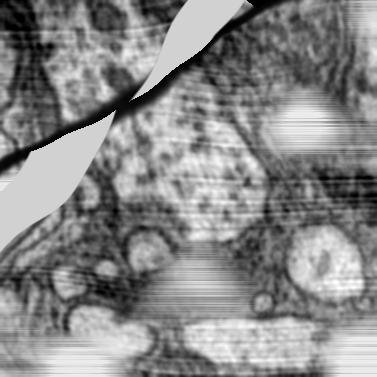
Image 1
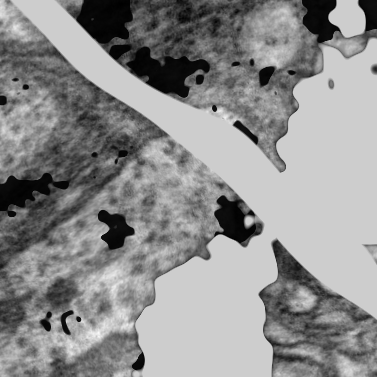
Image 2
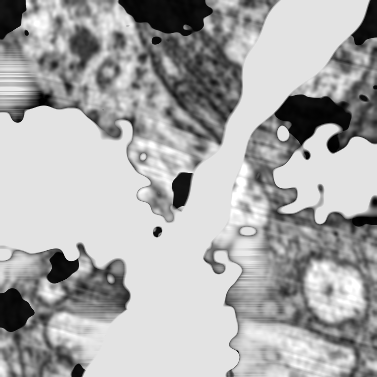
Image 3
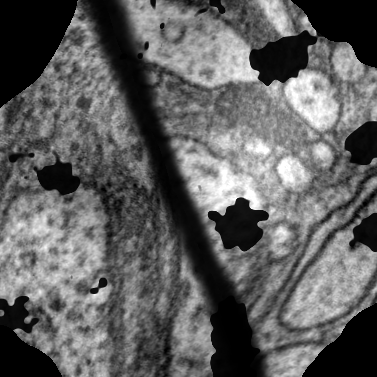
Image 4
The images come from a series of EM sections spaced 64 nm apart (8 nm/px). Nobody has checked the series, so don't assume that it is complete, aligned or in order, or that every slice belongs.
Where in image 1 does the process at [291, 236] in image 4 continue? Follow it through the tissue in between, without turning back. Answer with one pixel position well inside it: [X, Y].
[90, 191]

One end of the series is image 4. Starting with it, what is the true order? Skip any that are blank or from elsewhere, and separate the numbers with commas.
4, 3, 2, 1

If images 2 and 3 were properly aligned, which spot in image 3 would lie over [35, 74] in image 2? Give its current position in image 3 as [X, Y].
[358, 79]

